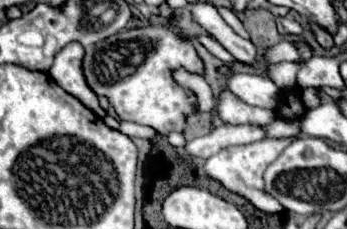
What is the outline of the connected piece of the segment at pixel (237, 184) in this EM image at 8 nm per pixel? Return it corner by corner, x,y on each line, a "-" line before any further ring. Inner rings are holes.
297,135
293,137
283,137
283,139
263,139
263,141
257,141
257,143
251,143
251,145
237,145
237,147
225,147
221,149
217,155
209,157
207,163
205,163
205,173
219,181
223,187
227,187
229,191
245,197
247,201
251,201
259,211
263,213
283,213
285,207
275,199
275,197
269,197
269,193
265,193
265,181
263,181
263,173
267,169
267,165
271,161
275,161
279,157
279,153
291,143
295,141

